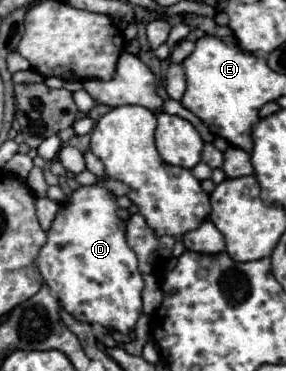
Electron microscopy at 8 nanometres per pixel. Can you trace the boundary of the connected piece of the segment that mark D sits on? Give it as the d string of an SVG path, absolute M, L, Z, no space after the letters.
M95 184L81 186L61 204L47 232L47 244L39 252L37 266L45 284L59 294L63 308L73 318L131 334L141 314L143 278L137 268L137 258L127 246L125 232L119 228L115 210L117 204L105 188Z

